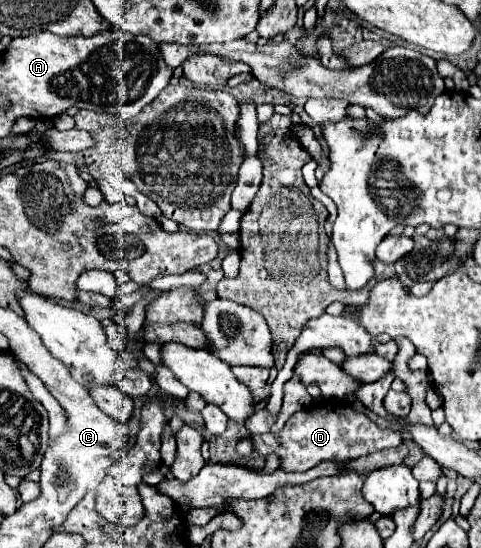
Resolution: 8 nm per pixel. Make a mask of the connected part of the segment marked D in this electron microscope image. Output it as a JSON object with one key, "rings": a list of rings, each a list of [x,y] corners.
{"rings":[[[307,409],[305,413],[307,413],[305,419],[303,415],[293,415],[279,435],[265,433],[265,435],[253,437],[255,449],[263,457],[269,453],[279,453],[281,469],[285,471],[307,471],[321,461],[353,461],[373,451],[399,447],[401,443],[395,431],[377,427],[373,419],[369,419],[365,413],[359,413],[359,411],[355,411],[355,421],[337,413],[335,409],[331,411],[329,417],[325,417],[325,411],[319,411],[319,409]]]}

